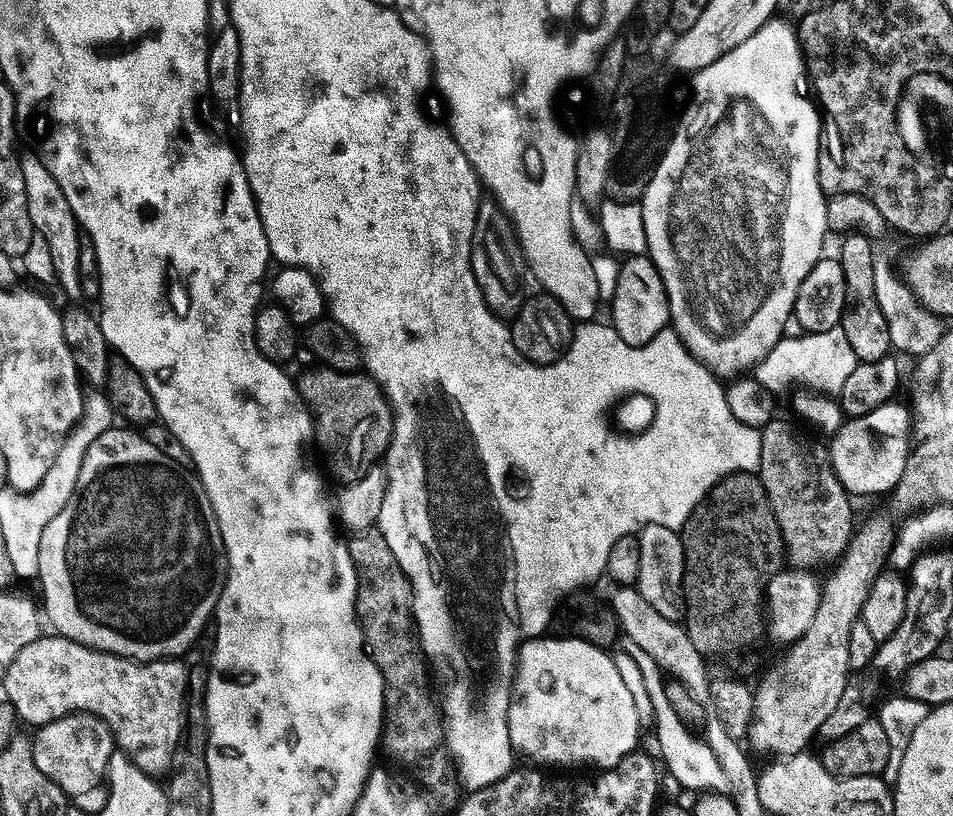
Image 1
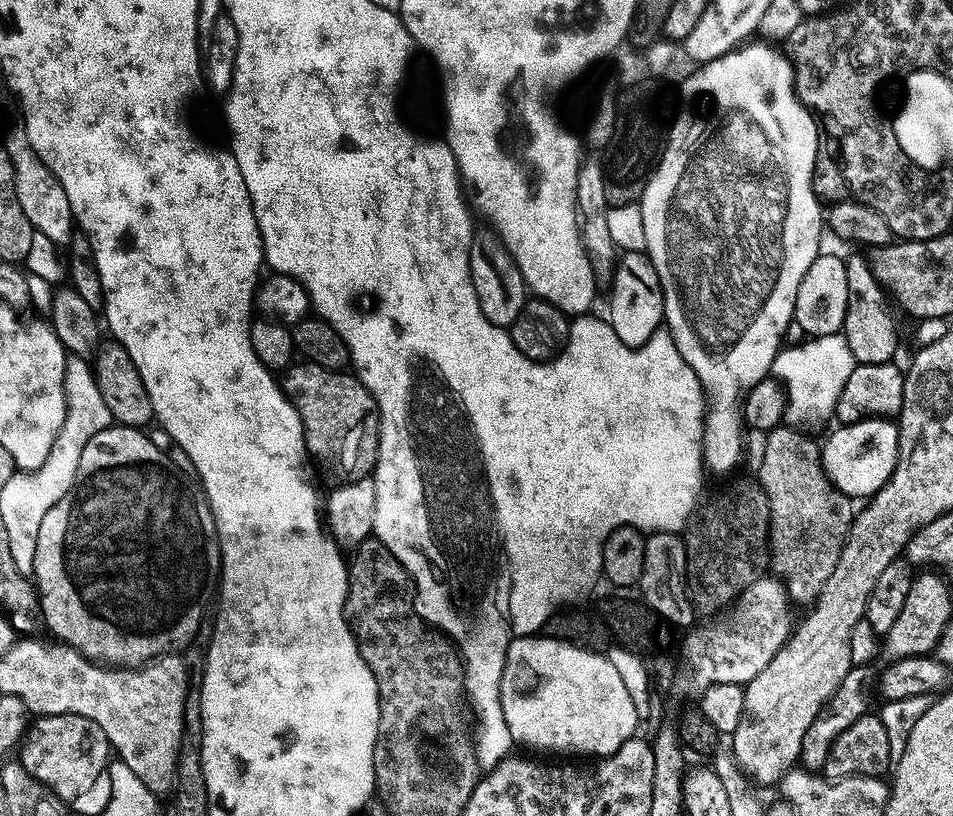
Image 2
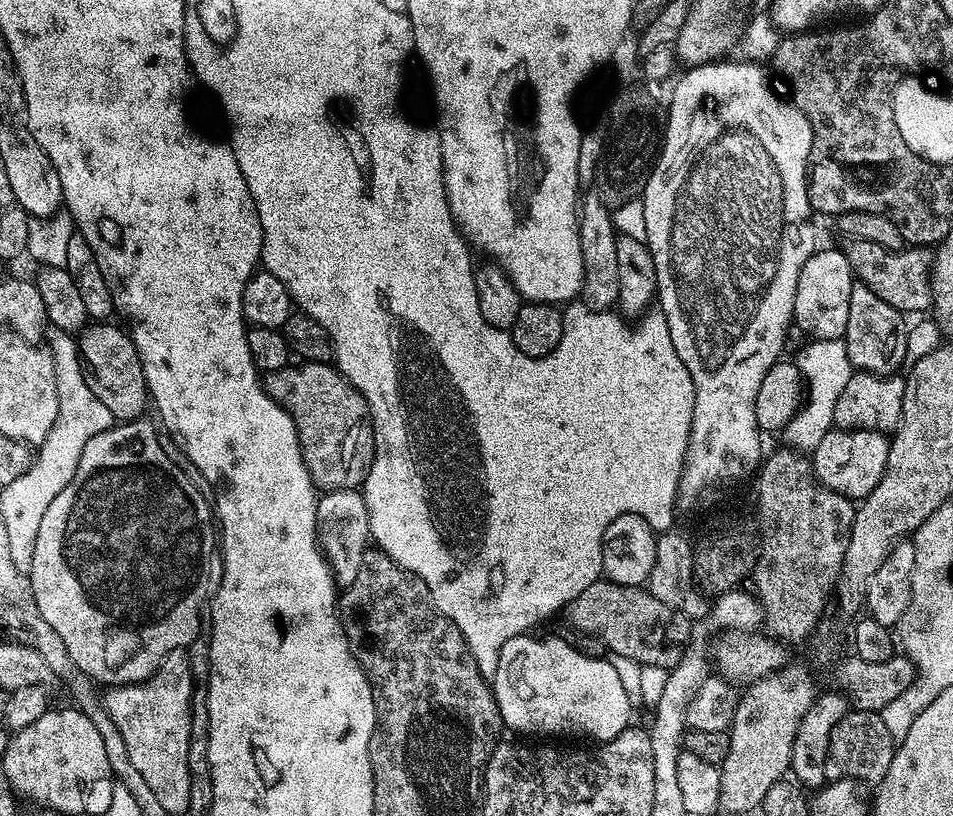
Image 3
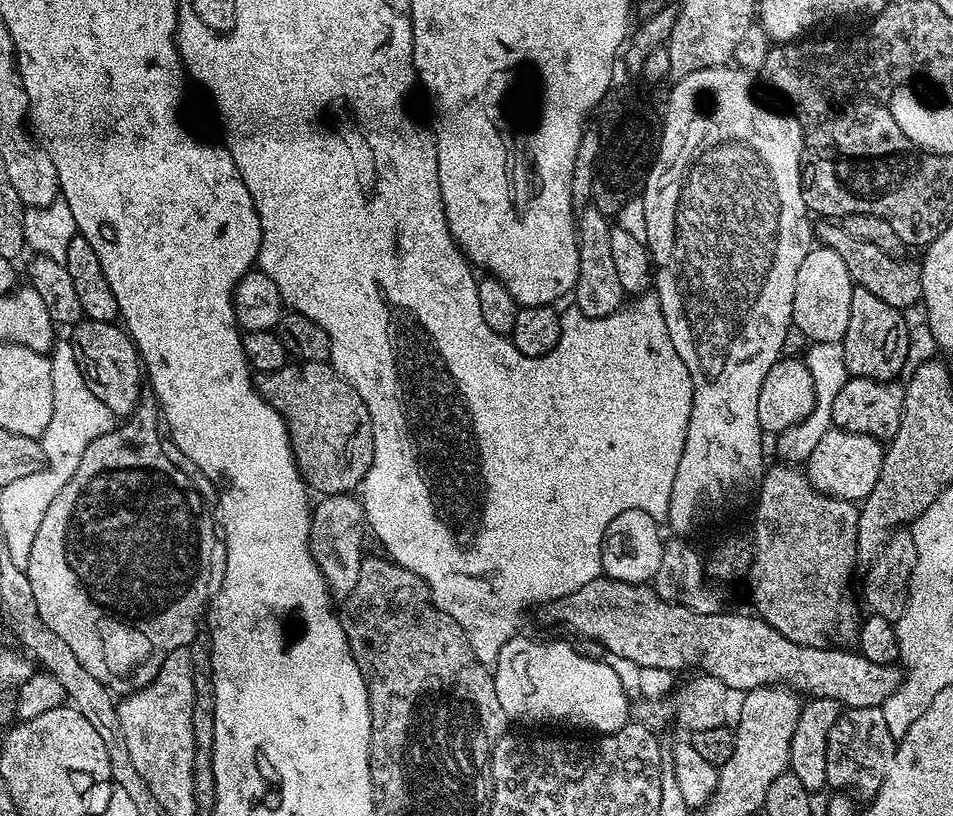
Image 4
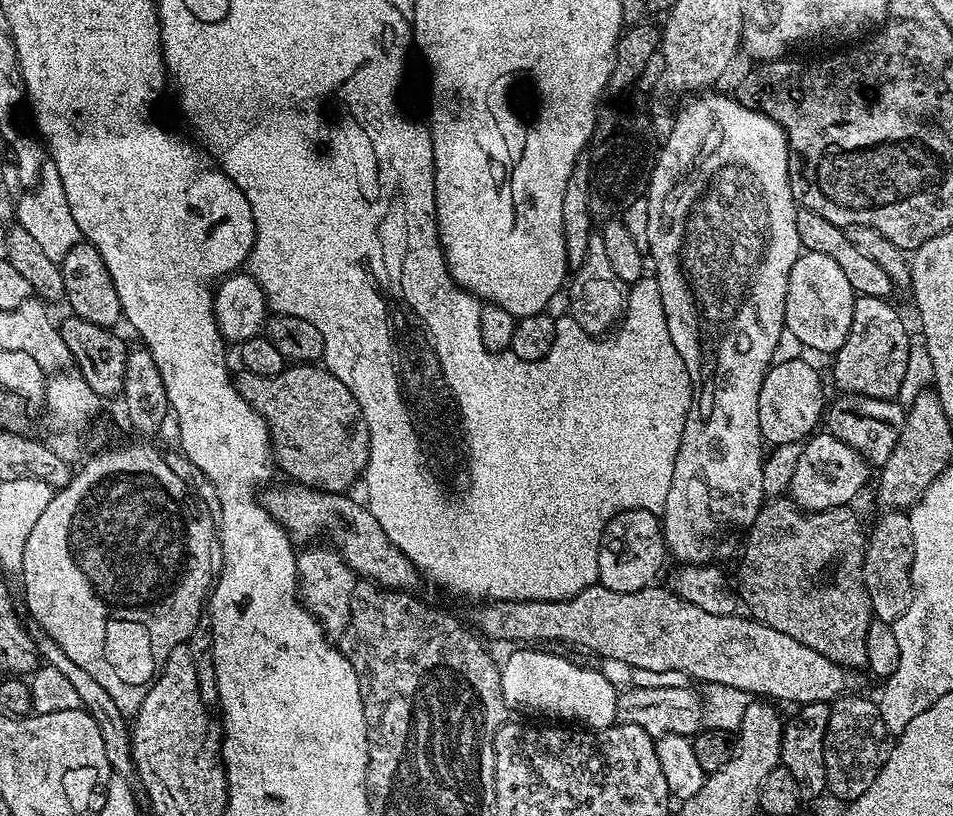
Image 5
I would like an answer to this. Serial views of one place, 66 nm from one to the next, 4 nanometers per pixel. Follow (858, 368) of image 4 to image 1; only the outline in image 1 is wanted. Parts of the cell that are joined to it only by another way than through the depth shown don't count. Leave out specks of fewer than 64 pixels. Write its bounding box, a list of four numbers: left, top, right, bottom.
[838,235,892,361]

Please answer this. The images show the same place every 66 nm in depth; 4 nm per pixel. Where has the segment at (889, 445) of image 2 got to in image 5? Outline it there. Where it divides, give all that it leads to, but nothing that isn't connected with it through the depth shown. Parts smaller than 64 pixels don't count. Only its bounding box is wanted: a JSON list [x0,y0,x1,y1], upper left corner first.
[790,430,870,512]

